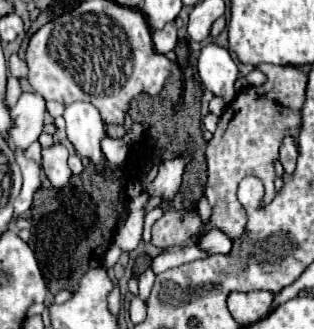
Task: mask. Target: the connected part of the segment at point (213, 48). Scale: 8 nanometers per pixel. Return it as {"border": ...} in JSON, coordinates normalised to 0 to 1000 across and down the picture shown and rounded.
{"border":[[[653,134],[634,164],[634,237],[653,274],[685,292],[704,292],[717,310],[736,310],[748,292],[755,195],[736,158],[691,134]]]}

